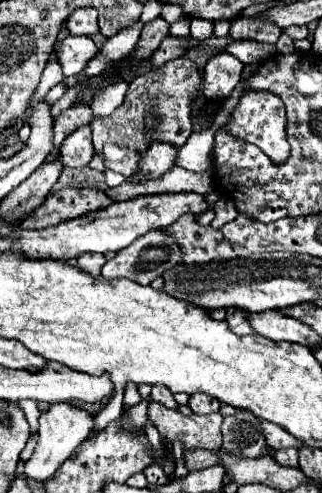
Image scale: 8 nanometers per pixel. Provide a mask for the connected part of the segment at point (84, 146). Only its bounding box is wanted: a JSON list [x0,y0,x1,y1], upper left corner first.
[60,127,94,167]

